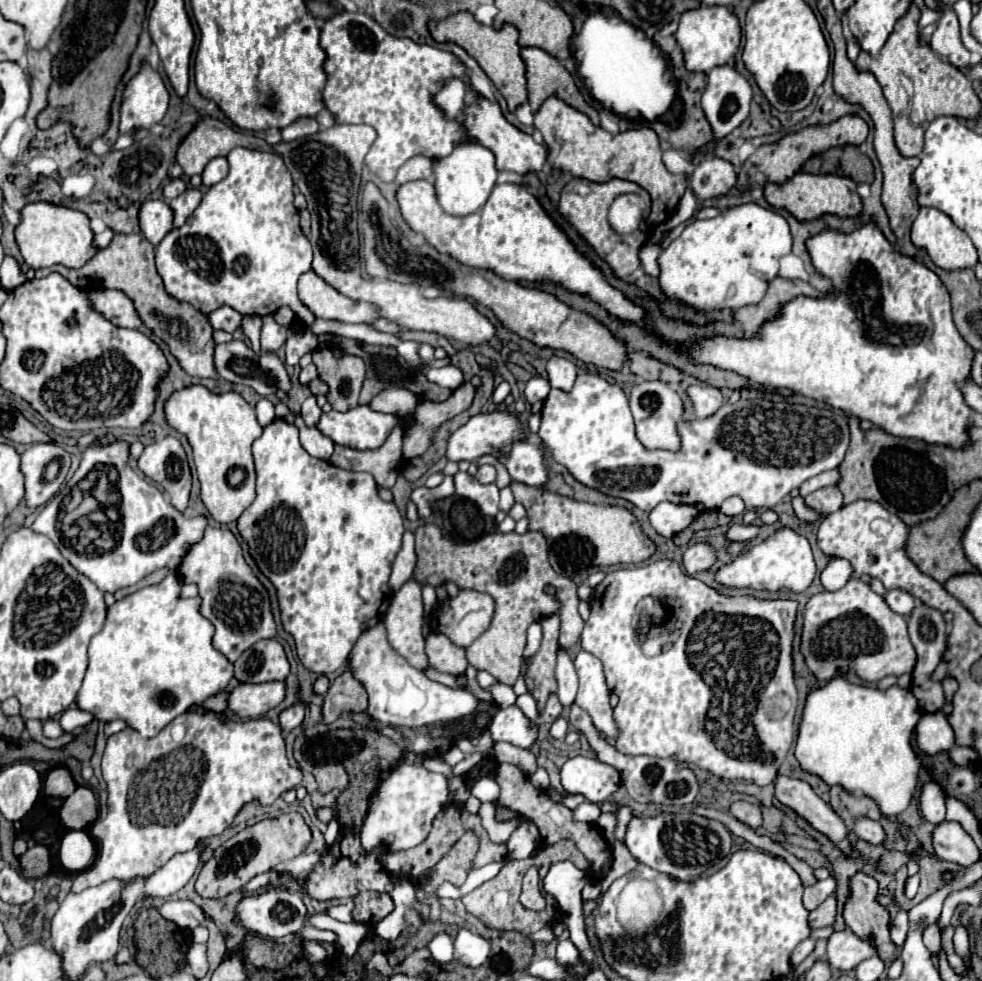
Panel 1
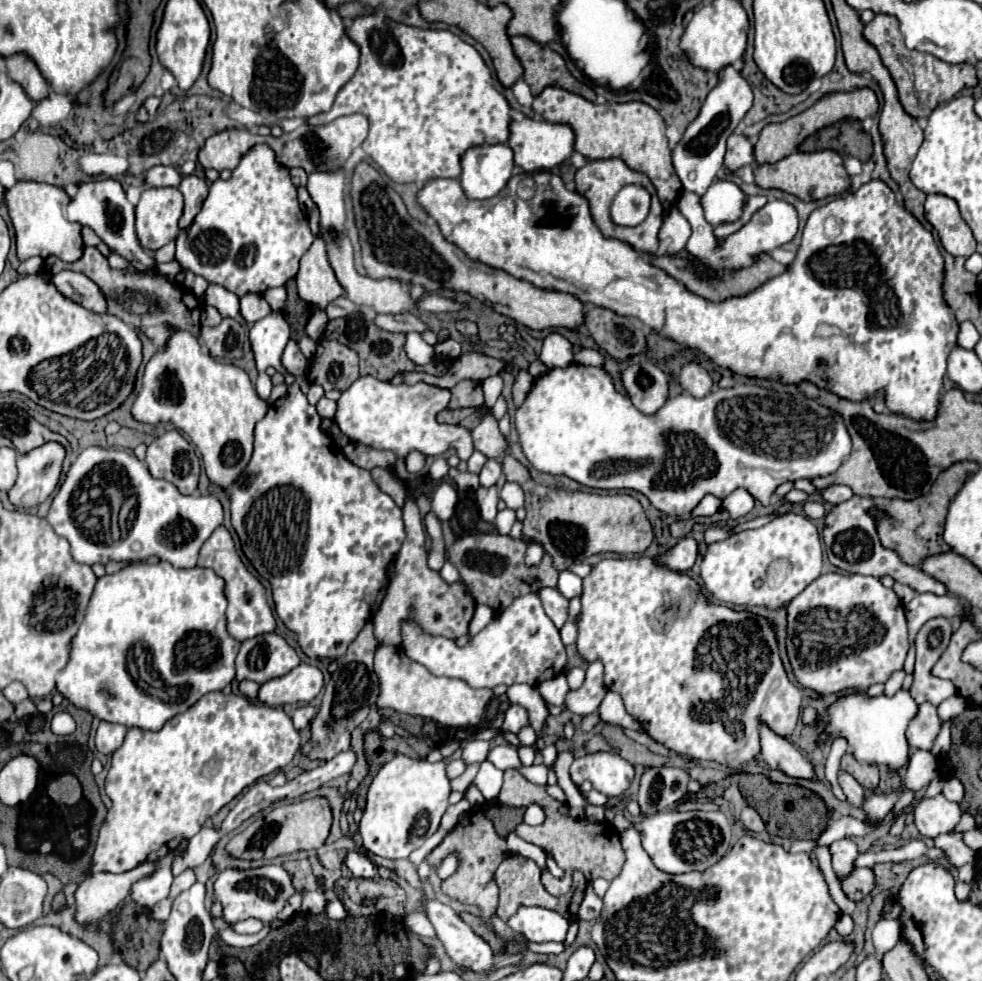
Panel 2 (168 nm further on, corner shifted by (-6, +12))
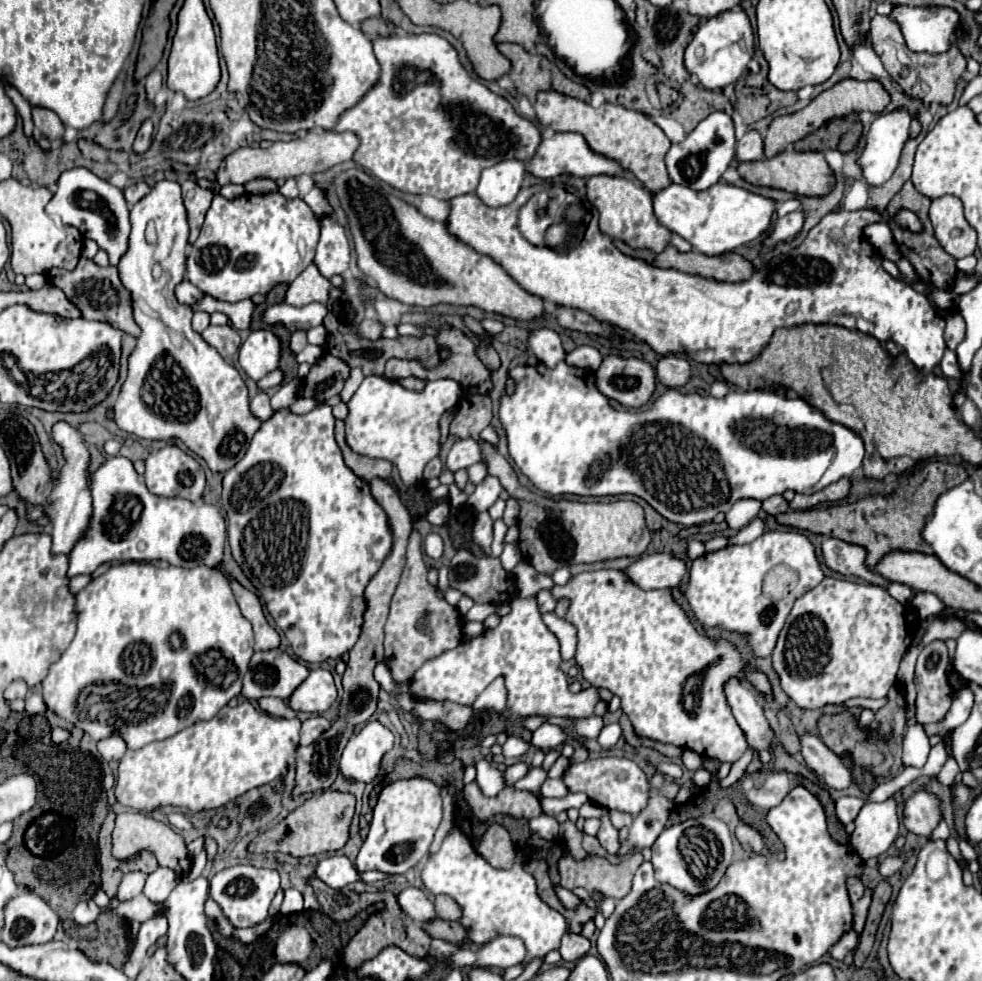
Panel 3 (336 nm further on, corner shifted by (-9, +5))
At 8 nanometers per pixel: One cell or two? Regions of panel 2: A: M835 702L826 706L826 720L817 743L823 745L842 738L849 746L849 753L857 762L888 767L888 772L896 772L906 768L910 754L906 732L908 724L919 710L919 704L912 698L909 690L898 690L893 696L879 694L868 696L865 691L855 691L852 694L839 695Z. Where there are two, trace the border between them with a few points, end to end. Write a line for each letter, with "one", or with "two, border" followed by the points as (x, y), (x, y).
A: one

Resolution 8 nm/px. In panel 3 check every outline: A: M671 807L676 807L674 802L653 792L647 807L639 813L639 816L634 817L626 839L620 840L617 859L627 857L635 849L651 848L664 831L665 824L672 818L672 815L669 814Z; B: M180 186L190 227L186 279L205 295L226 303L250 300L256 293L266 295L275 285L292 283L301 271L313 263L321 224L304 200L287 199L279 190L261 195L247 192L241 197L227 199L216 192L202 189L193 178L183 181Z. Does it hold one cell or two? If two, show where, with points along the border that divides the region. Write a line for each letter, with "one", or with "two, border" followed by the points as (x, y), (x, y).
A: one
B: two, border (215, 193), (204, 214), (199, 233), (189, 245)

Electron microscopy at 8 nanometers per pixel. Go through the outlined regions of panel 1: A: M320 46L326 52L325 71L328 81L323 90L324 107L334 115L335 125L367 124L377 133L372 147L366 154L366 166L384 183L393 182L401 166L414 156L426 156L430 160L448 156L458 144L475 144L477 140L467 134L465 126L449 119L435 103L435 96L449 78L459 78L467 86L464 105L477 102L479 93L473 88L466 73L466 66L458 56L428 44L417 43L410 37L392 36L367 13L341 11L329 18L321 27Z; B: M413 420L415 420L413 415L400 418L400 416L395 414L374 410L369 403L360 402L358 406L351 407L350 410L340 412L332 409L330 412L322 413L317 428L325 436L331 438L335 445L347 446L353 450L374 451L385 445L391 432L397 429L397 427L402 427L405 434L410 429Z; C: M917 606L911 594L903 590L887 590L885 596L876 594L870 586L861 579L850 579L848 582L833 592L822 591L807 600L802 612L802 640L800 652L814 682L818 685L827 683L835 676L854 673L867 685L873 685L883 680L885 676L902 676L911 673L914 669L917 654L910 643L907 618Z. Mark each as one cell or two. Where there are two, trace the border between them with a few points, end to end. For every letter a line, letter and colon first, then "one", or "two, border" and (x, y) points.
A: one
B: one
C: two, border (882, 597), (896, 613), (899, 613), (906, 619)

